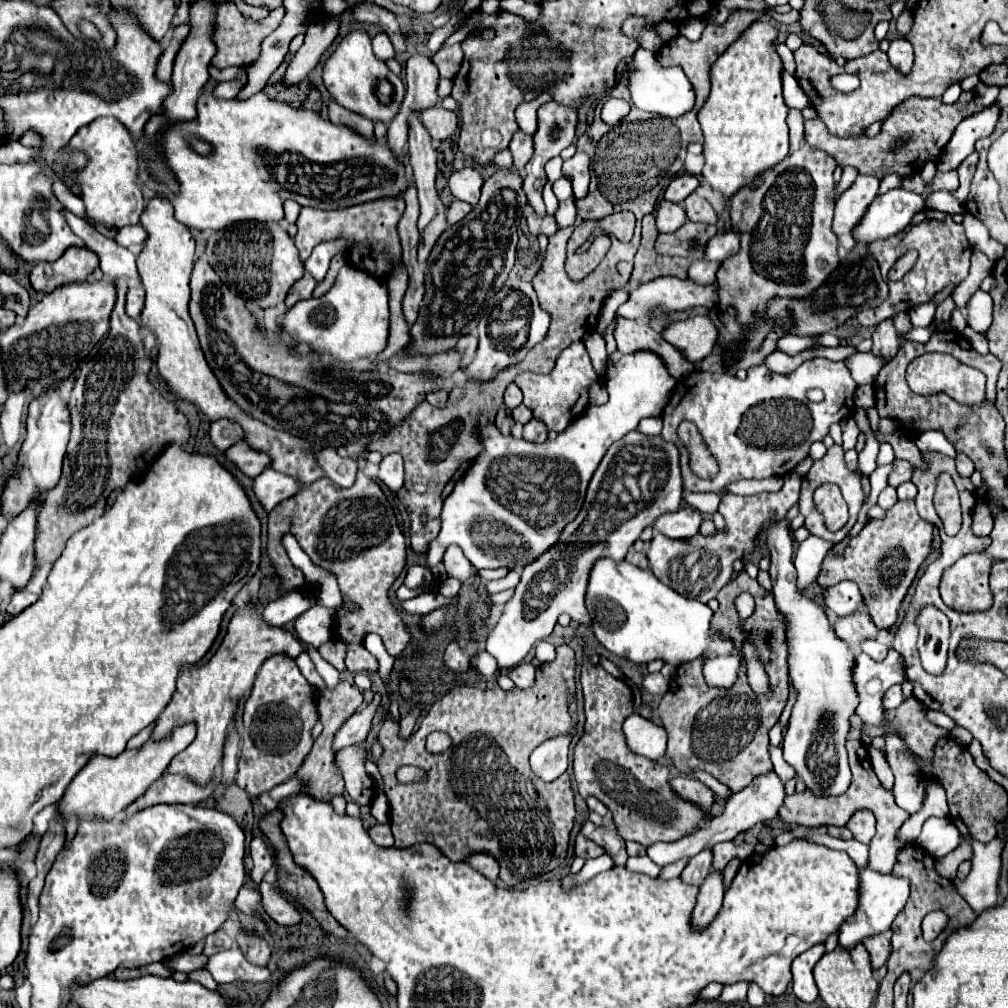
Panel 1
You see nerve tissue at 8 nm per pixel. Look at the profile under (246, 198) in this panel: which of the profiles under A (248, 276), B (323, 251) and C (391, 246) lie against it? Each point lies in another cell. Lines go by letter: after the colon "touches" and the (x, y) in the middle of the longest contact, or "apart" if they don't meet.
A: touches (246, 220)
B: apart
C: touches (350, 206)

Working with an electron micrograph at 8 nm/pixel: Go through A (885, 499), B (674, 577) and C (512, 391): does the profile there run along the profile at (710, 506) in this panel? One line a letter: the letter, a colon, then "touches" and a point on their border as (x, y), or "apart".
A: apart
B: touches (719, 502)
C: apart

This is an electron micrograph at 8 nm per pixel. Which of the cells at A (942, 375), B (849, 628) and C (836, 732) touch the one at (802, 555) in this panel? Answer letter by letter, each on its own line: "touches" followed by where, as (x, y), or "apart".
A: apart
B: apart
C: touches (796, 575)

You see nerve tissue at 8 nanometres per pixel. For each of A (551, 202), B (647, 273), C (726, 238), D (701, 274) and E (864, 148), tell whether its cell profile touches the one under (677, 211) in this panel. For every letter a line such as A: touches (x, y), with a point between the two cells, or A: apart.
A: apart
B: touches (655, 225)
C: apart
D: apart
E: apart

